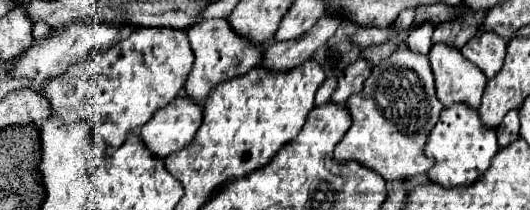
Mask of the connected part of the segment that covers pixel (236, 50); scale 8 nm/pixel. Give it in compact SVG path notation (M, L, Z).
M204 19L198 25L192 25L188 29L188 39L190 39L190 47L196 59L186 79L186 93L200 105L204 103L204 97L208 97L208 93L218 83L228 81L240 73L246 73L248 69L252 69L252 65L260 63L264 57L264 47L266 47L266 45L256 45L248 37L236 33L232 25L228 23L228 19L214 19L214 21Z

